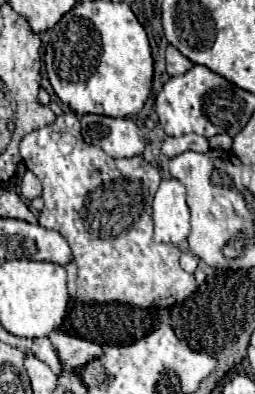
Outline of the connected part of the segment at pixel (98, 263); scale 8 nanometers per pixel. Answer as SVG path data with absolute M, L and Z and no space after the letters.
M74 112L30 132L20 142L20 156L44 186L40 226L58 230L74 252L78 266L76 298L80 302L122 302L147 310L169 309L196 292L194 276L180 268L180 248L158 244L152 238L152 196L162 178L144 156L114 160L102 148L86 144Z

